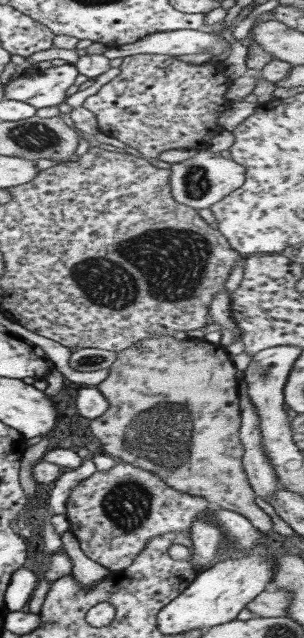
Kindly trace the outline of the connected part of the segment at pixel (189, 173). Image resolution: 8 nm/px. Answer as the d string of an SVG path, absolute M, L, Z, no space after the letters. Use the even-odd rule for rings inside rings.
M208 149L197 151L193 157L173 163L168 169L171 171L168 180L171 197L175 202L190 206L195 211L210 208L212 204L233 193L244 181L243 166L230 158L221 157L219 153L211 153Z

